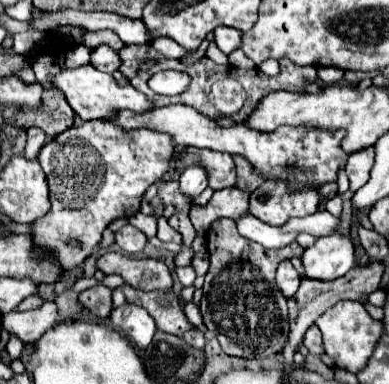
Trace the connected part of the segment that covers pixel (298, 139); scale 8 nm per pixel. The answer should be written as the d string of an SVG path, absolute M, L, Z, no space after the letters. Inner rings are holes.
M170 105L152 109L146 113L132 113L132 111L118 111L108 119L110 123L118 123L118 127L130 131L130 129L154 129L168 133L172 137L172 145L176 147L200 147L200 149L214 149L214 151L226 151L226 153L238 153L244 155L256 171L266 175L268 179L282 177L290 181L292 187L320 187L326 181L336 181L336 171L346 163L346 153L340 149L340 139L344 131L324 131L324 129L296 129L296 127L280 127L272 133L254 133L248 131L242 123L222 129L216 125L216 121L204 117L192 107L186 105ZM294 165L302 169L298 175L288 175L288 167Z

